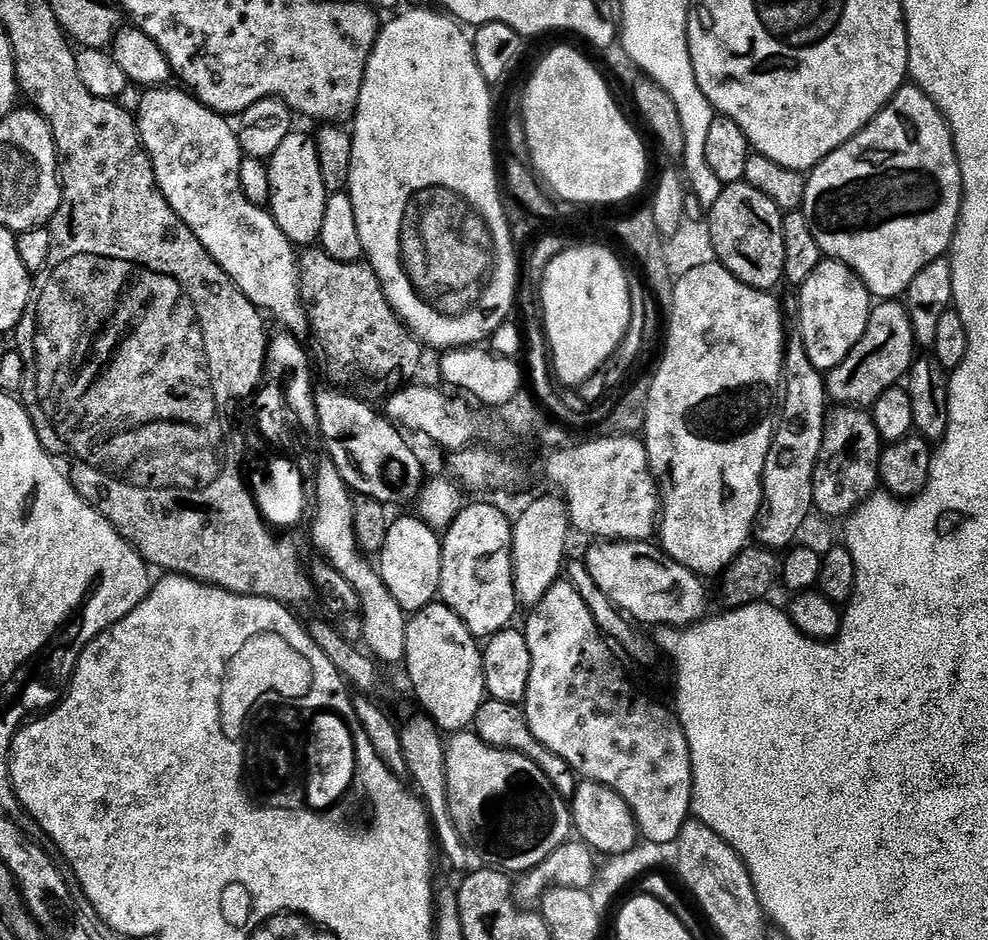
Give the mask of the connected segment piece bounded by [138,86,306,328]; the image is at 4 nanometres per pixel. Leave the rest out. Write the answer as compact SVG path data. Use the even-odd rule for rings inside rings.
M149 87L140 100L140 116L138 112L140 143L152 159L160 193L178 214L178 218L182 218L182 222L186 222L188 229L198 238L200 247L206 249L218 266L222 266L224 273L242 289L252 304L269 317L272 315L274 319L281 320L288 328L305 327L306 309L300 299L297 249L277 226L271 211L264 209L263 212L258 205L248 201L244 184L240 181L240 171L246 164L246 157L240 148L237 129L232 129L225 117L210 110L191 92L170 87Z

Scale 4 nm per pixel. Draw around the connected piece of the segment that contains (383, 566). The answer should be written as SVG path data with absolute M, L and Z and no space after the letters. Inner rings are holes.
M404 516L389 523L385 544L378 556L378 571L386 582L388 592L401 609L415 614L439 597L442 572L443 541L424 521Z

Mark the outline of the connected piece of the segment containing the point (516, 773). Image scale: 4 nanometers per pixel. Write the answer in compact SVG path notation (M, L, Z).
M475 731L453 732L444 749L447 815L460 836L488 859L485 861L509 874L531 873L568 843L574 832L569 801L556 793L548 775L529 756L495 748Z

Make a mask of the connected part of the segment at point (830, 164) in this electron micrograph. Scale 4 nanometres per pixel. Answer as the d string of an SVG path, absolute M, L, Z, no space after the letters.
M905 86L901 88L891 104L880 111L875 120L865 126L863 132L859 132L854 139L845 142L837 152L830 153L817 168L812 169L807 181L807 203L810 208L812 204L812 210L810 209L811 234L820 247L821 253L827 259L840 260L846 266L854 269L873 297L879 298L881 301L895 301L897 298L903 297L918 278L919 272L926 265L943 257L951 249L952 239L956 233L956 224L960 220L960 207L964 201L964 187L962 186L960 163L956 157L956 143L952 141L952 129L948 127L948 122L940 109L918 87Z

